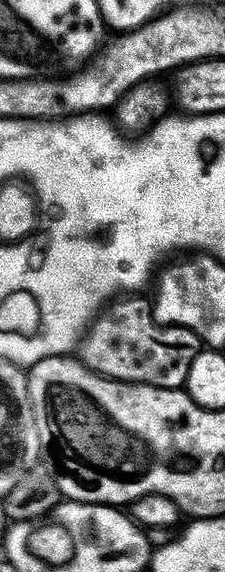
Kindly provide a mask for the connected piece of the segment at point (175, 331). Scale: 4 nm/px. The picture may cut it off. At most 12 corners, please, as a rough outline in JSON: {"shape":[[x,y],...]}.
{"shape":[[138,296],[111,301],[80,342],[92,373],[180,390],[195,331],[163,326]]}

